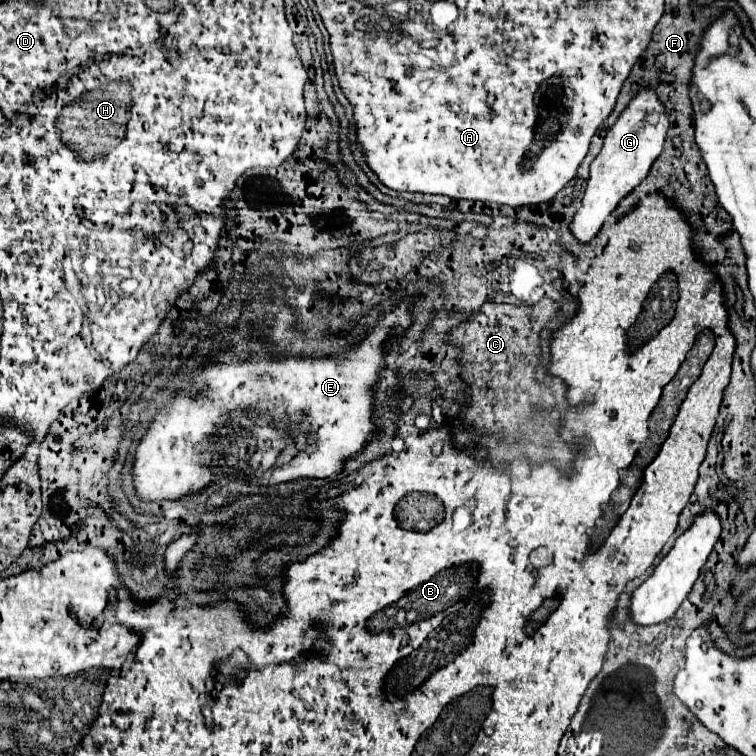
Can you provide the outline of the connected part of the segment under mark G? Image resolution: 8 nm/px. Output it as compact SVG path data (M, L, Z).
M652 86L642 88L630 104L624 108L612 130L604 138L600 154L590 164L590 178L570 230L580 242L590 242L602 228L608 214L618 206L618 202L632 192L648 174L652 162L660 156L666 132L670 128L670 114Z

